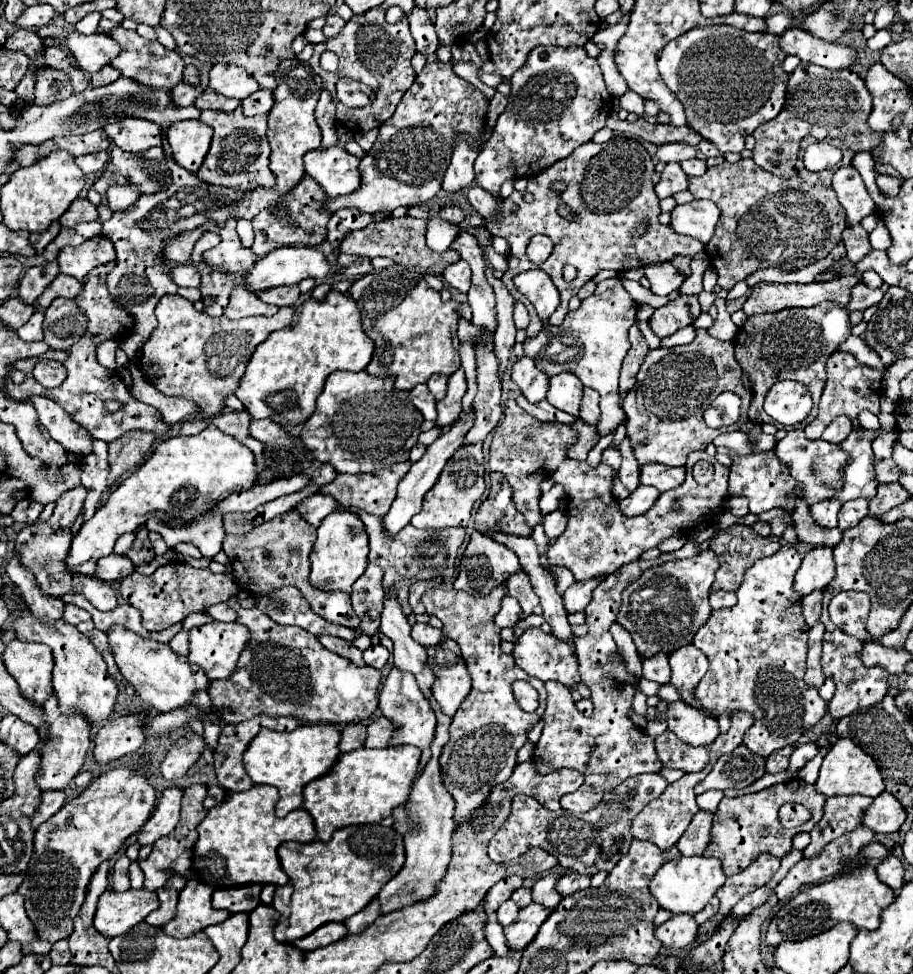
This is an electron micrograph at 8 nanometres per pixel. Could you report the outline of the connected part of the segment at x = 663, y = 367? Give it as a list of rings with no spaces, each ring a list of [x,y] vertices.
[[[696,329],[696,339],[688,345],[648,351],[636,375],[636,385],[622,403],[628,417],[628,437],[638,463],[684,465],[690,451],[706,449],[720,429],[706,427],[702,413],[726,389],[738,393],[742,399],[740,417],[737,423],[730,425],[730,429],[738,429],[748,421],[746,413],[752,391],[742,383],[742,369],[734,359],[734,343],[714,339],[706,329]]]

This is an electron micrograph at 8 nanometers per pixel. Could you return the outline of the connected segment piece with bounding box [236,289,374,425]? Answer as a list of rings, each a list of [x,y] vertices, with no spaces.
[[[330,289],[328,295],[318,301],[308,297],[300,305],[300,313],[292,329],[274,331],[262,345],[256,347],[244,377],[240,379],[240,387],[236,389],[236,397],[244,403],[252,419],[272,419],[278,425],[298,425],[306,421],[314,413],[314,405],[318,395],[324,389],[324,381],[334,371],[360,371],[370,363],[374,341],[366,335],[360,323],[360,311],[356,301],[350,295]]]

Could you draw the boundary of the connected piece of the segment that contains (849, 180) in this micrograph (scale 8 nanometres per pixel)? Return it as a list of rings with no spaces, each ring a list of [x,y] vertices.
[[[852,165],[840,167],[834,173],[832,187],[838,195],[838,201],[842,203],[844,211],[846,211],[846,225],[848,227],[858,225],[866,215],[876,211],[874,201],[870,199],[868,191],[862,183],[862,177],[858,175],[858,171],[854,171]]]

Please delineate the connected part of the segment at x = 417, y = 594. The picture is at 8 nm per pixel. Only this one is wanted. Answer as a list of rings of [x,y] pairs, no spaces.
[[[418,581],[410,587],[410,607],[414,609],[414,613],[424,613],[424,605],[420,601],[420,597],[424,595],[424,591],[430,587],[428,581]]]

